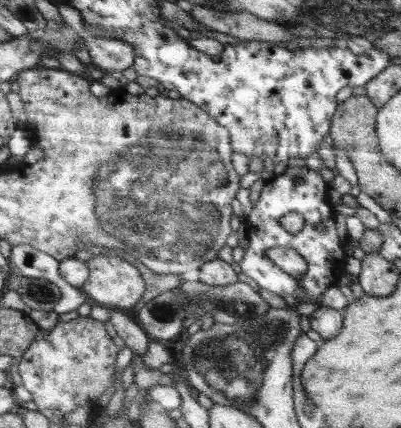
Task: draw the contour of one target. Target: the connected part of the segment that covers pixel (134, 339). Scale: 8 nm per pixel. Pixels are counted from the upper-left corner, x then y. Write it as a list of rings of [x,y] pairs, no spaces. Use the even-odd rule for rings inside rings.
[[[110,307],[110,323],[113,324],[119,337],[125,342],[125,345],[133,351],[134,355],[143,357],[147,353],[147,347],[152,338],[137,325],[133,319],[129,318],[121,309]]]

